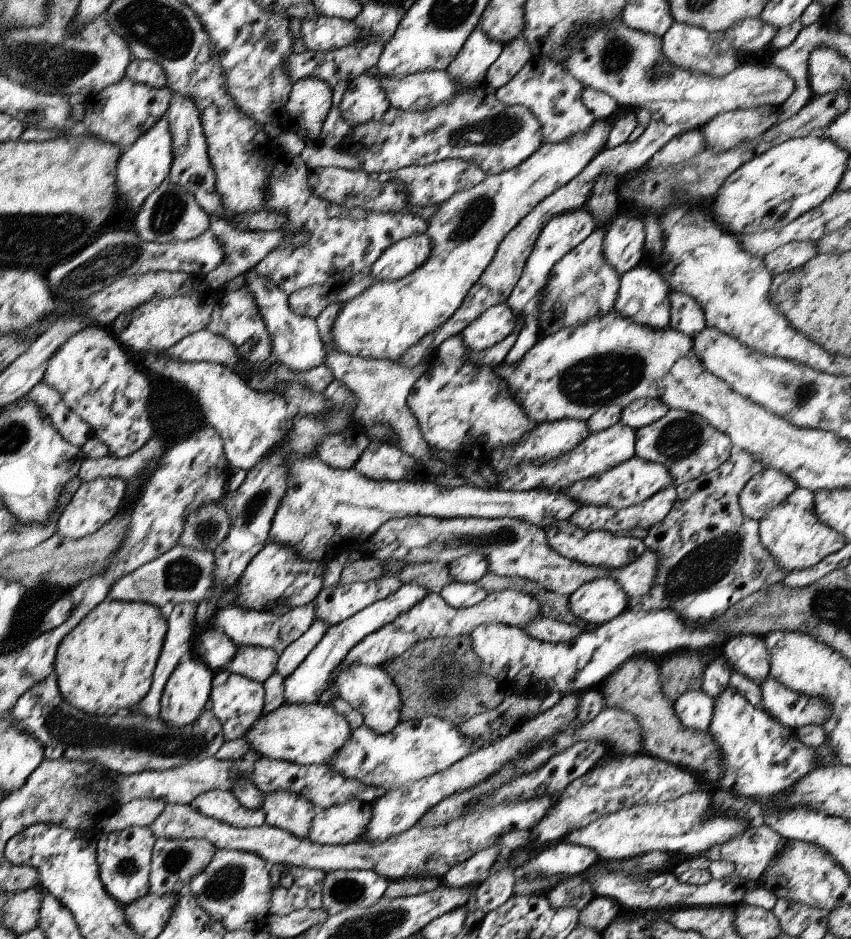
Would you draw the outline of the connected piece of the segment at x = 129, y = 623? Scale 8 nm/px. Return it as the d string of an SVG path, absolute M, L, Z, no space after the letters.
M104 599L60 641L55 673L63 699L89 715L112 716L120 709L136 708L150 690L167 626L167 618L155 604Z

